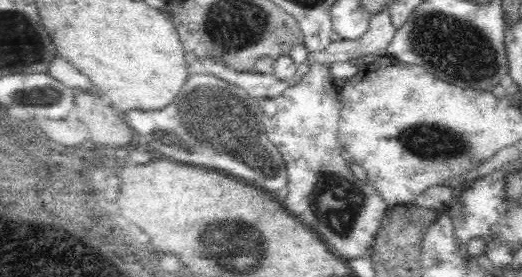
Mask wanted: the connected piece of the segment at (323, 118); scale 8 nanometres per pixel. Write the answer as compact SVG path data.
M309 62L301 80L275 98L277 114L267 124L267 136L283 154L289 170L283 206L301 218L305 226L323 234L321 240L329 250L337 250L335 256L357 258L365 254L367 246L375 244L389 204L379 192L365 192L349 164L341 158L343 148L337 142L341 88L335 84L335 78L333 62Z

